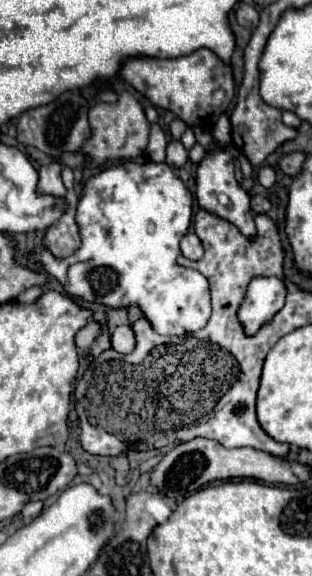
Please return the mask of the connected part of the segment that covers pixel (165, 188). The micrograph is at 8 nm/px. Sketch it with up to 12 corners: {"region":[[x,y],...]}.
{"region":[[166,163],[84,183],[66,293],[138,305],[160,335],[210,319],[176,263],[192,197]]}

